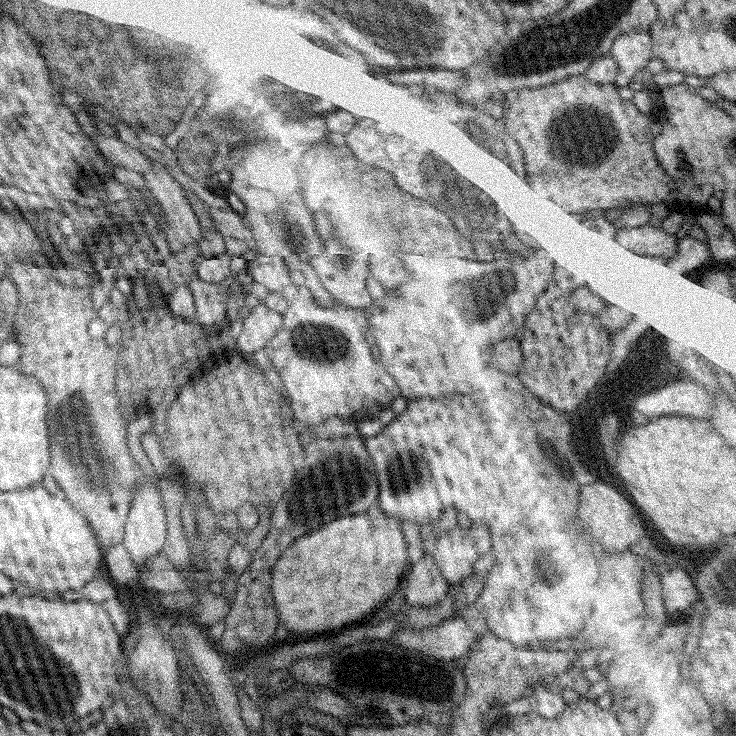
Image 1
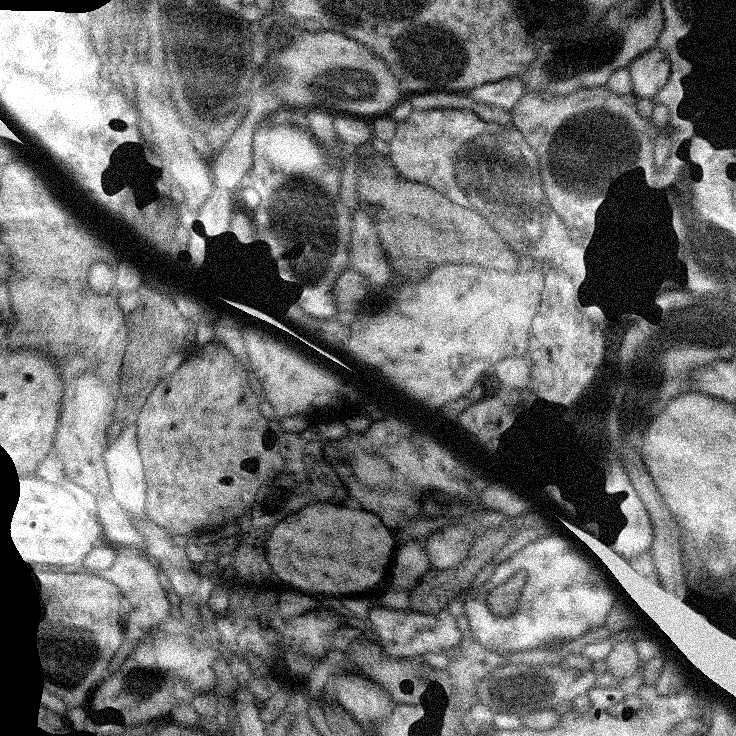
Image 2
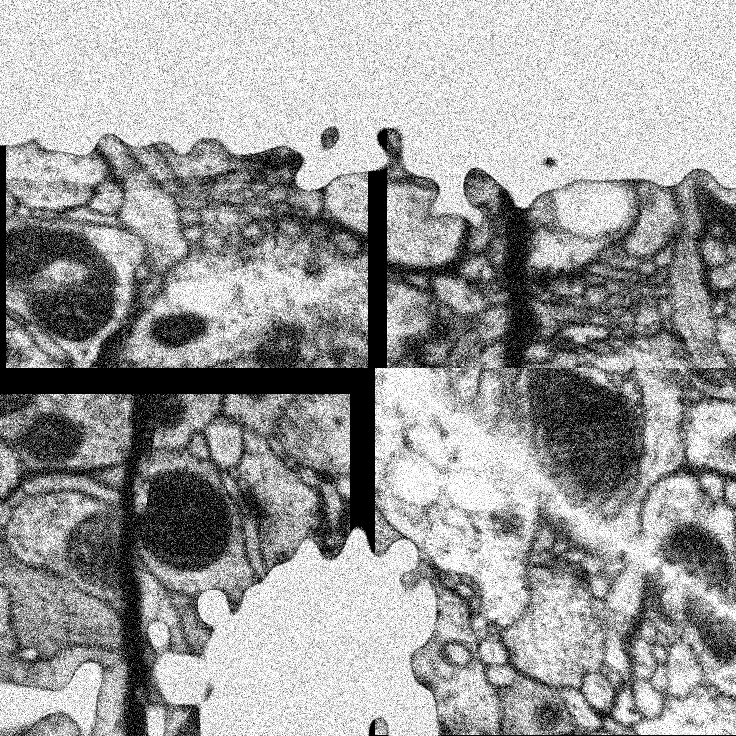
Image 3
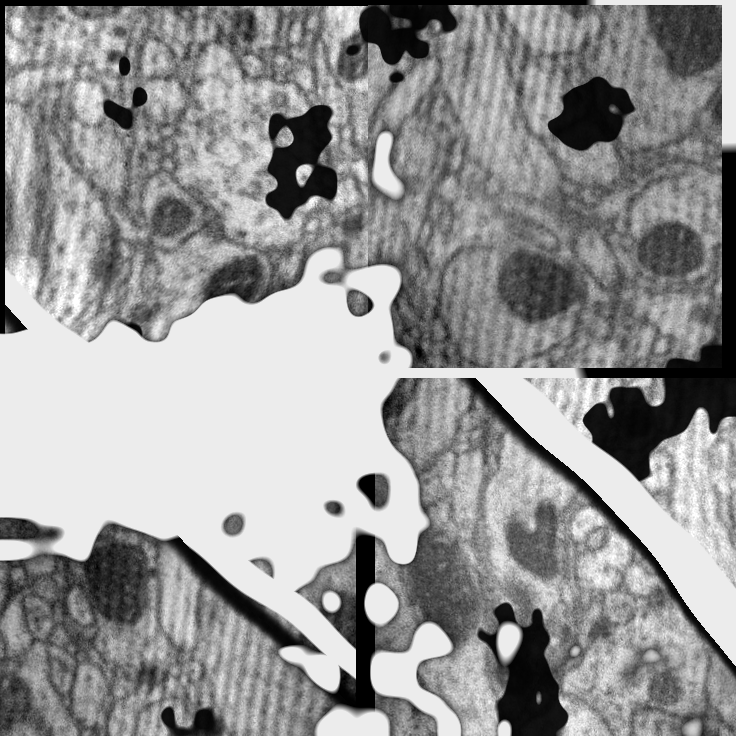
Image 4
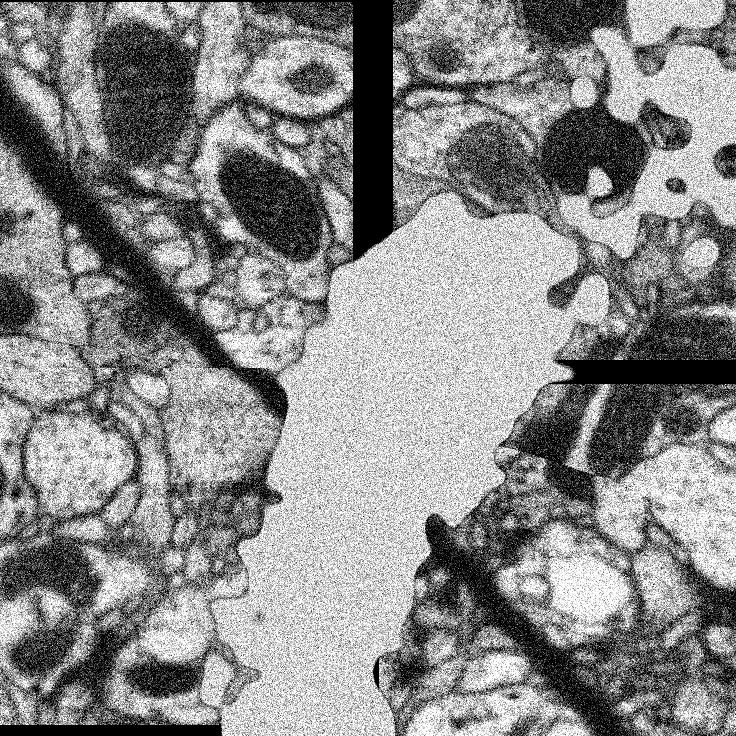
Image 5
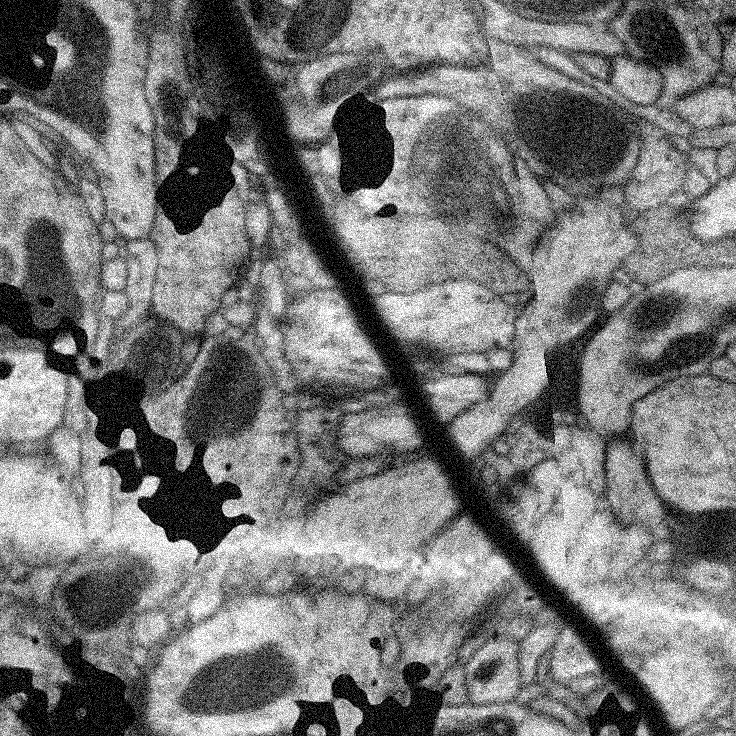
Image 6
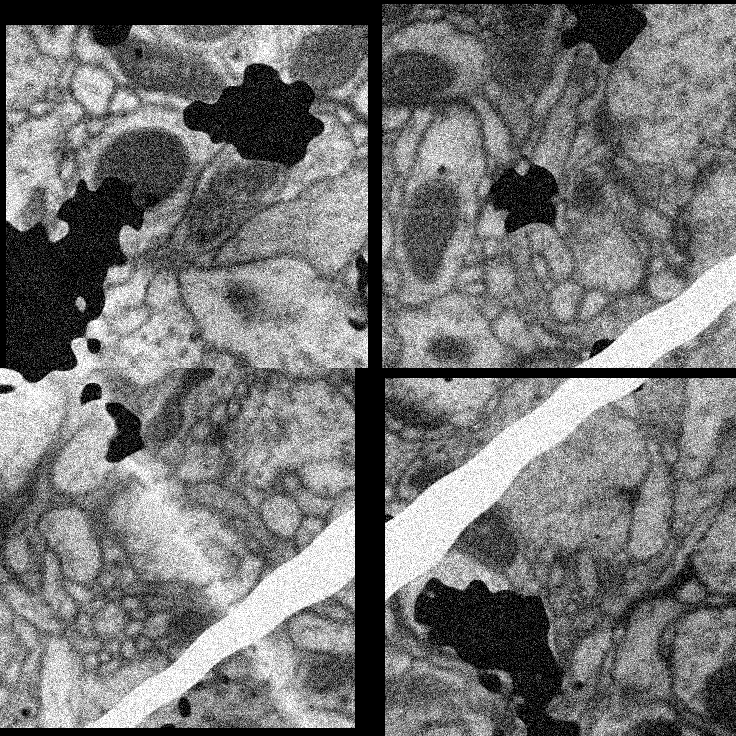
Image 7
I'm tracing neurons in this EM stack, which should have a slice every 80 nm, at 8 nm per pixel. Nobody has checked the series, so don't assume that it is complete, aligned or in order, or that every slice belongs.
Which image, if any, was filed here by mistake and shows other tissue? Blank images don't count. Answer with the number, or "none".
4

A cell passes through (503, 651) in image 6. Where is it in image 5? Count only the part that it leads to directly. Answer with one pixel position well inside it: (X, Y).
(495, 669)

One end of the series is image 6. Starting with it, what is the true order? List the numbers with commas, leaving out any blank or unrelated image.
6, 5, 3, 2, 7, 1

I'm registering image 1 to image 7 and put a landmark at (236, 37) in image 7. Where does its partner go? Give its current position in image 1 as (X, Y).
(505, 6)

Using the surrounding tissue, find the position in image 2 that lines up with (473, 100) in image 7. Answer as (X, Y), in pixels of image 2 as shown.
(262, 115)

